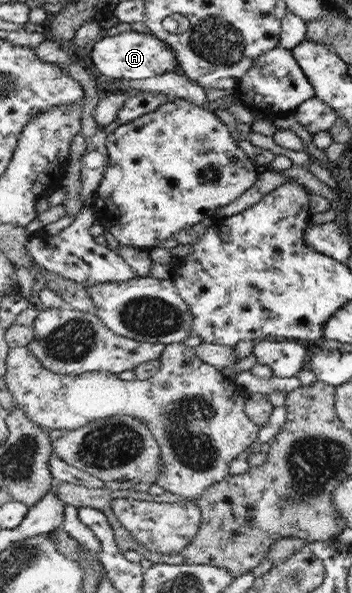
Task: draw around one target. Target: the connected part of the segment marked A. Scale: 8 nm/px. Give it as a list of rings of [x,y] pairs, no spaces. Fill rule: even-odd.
[[[135,31],[101,39],[92,51],[92,60],[102,77],[111,80],[145,80],[179,69],[176,55],[166,42],[151,33],[139,34]]]

